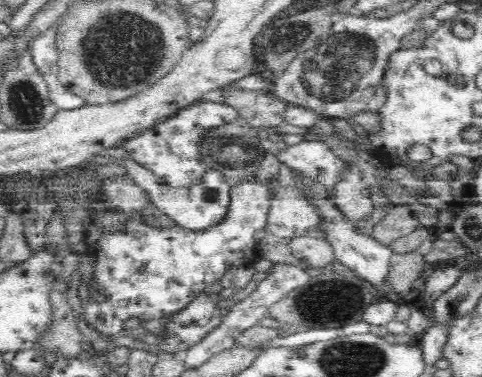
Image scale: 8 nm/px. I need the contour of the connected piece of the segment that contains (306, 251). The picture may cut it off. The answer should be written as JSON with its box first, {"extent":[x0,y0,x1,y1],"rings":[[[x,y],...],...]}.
{"extent":[289,236,334,270],"rings":[[[297,236],[289,244],[296,258],[307,261],[313,268],[328,270],[334,260],[334,249],[326,238],[311,238],[311,236]]]}

